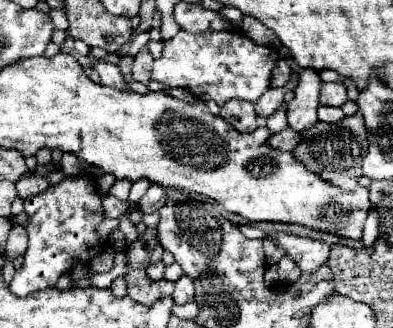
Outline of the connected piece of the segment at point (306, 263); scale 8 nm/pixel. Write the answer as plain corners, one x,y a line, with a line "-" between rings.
266,233
266,235
272,237
282,249
286,249
288,257
292,257
296,265
306,273
314,273
316,269
326,265
330,257
330,245
322,241
312,241
312,239
304,239
298,235
284,235
284,233

